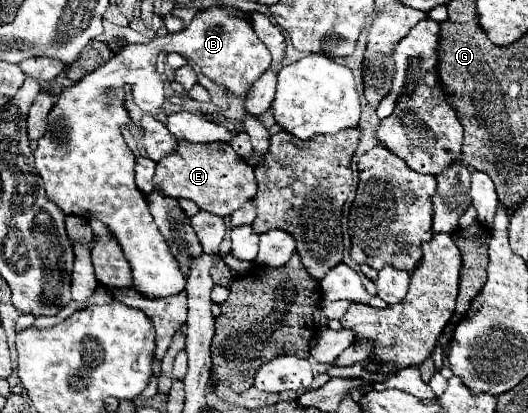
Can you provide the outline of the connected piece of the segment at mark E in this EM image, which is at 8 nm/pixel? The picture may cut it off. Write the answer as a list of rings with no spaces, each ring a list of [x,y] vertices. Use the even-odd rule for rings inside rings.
[[[178,141],[178,149],[156,163],[154,187],[164,195],[178,199],[192,199],[200,209],[220,217],[228,217],[256,195],[254,169],[224,143],[188,143]]]

